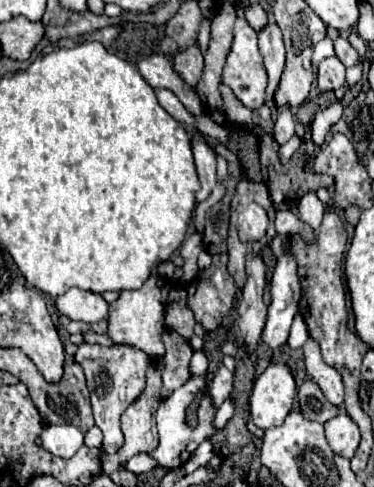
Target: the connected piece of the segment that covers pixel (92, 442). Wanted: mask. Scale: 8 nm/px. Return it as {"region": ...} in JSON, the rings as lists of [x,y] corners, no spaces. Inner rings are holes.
{"region":[[[93,426],[85,432],[85,444],[89,448],[101,448],[101,440],[103,440],[103,436],[101,436],[101,430],[97,426]]]}

